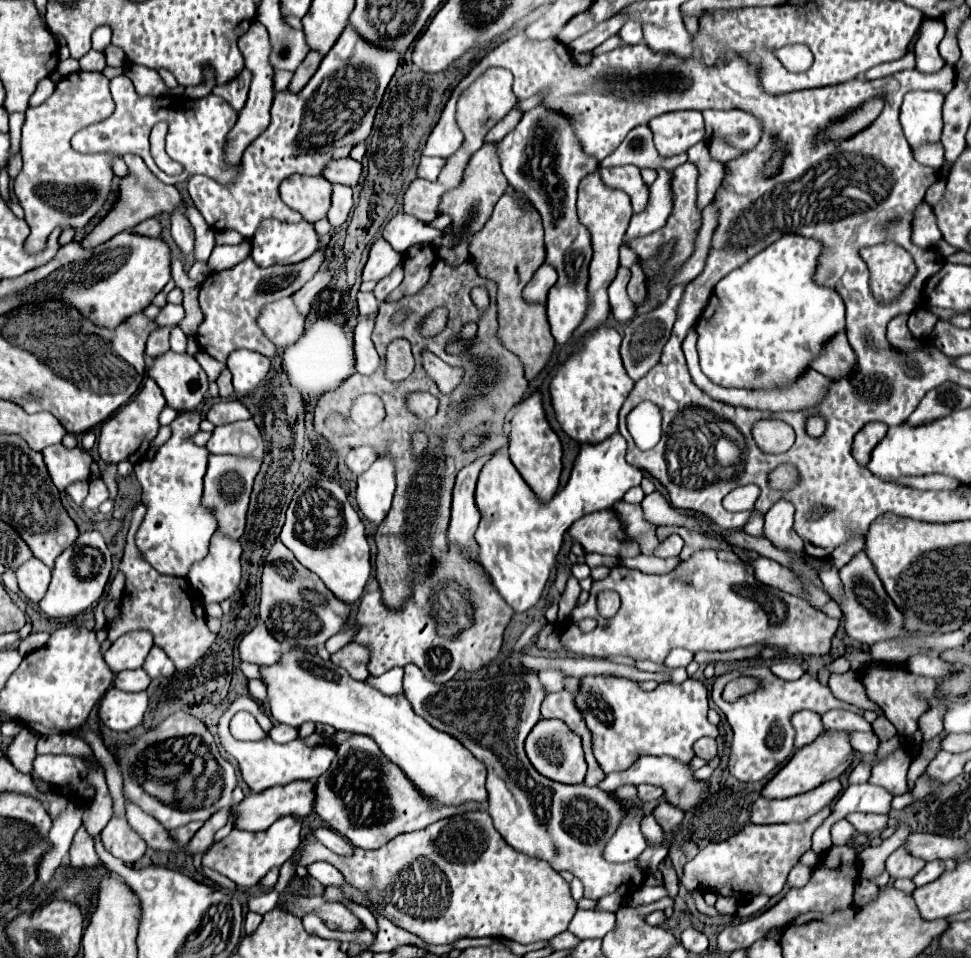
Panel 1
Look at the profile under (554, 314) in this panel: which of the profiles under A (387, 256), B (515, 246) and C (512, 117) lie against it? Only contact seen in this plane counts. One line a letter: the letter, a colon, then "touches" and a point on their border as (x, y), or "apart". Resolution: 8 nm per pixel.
A: apart
B: touches (543, 231)
C: touches (511, 130)

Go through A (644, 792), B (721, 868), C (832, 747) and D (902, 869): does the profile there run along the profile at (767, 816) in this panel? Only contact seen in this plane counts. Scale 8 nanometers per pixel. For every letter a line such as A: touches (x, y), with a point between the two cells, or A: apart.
A: apart
B: touches (790, 822)
C: touches (799, 793)
D: apart

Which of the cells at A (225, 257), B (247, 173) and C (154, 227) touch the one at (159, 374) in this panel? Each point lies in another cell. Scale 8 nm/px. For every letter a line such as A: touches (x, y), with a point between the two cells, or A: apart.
A: apart
B: apart
C: apart

